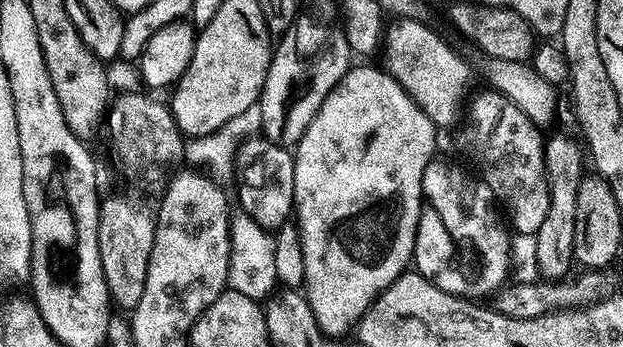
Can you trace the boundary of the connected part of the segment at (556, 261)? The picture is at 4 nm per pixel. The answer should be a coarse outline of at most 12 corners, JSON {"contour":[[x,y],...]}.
{"contour":[[575,135],[544,141],[550,210],[538,226],[544,280],[573,271],[586,156]]}

